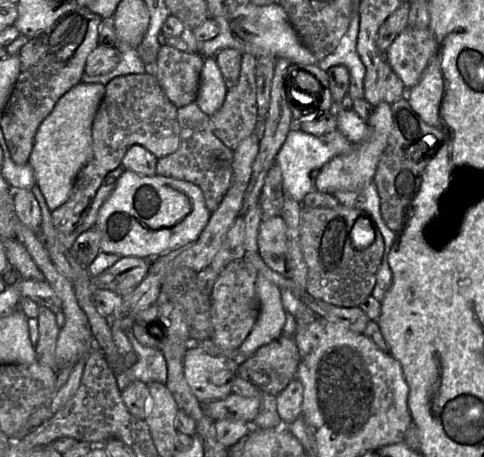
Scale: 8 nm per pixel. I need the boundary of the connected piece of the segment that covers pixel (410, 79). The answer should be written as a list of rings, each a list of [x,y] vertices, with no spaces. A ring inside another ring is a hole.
[[[407,26],[396,37],[385,57],[405,87],[411,89],[419,82],[437,50],[437,41],[429,28]]]

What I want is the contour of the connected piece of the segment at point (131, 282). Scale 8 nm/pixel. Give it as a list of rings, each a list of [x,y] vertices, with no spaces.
[[[121,257],[119,261],[91,281],[90,294],[97,289],[128,296],[148,275],[152,261],[140,257]]]

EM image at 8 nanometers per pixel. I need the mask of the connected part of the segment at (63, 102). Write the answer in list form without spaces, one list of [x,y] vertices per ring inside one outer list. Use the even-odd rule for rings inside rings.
[[[80,82],[58,101],[51,114],[42,122],[36,132],[28,164],[34,170],[36,184],[44,195],[51,212],[67,202],[79,171],[92,157],[92,123],[105,96],[105,91],[106,88],[103,84]]]

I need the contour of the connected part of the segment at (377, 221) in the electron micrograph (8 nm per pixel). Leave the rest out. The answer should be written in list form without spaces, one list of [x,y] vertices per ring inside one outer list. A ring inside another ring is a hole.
[[[374,181],[359,191],[338,191],[334,195],[341,206],[359,209],[369,216],[383,236],[384,251],[386,249],[390,251],[396,238],[396,232],[389,229],[383,221],[380,210],[380,197]]]

